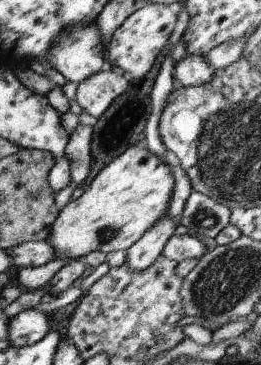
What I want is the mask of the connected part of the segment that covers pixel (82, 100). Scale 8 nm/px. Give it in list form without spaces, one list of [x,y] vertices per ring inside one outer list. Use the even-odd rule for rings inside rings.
[[[104,68],[77,83],[76,103],[82,111],[98,117],[128,85],[129,78],[117,70]]]

